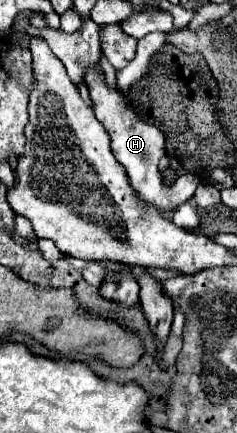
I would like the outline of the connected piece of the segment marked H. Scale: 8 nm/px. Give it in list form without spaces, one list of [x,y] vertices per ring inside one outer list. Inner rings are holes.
[[[87,67],[85,71],[85,83],[89,89],[89,97],[93,101],[93,111],[97,119],[103,123],[111,137],[111,149],[115,159],[125,167],[129,183],[139,191],[139,199],[147,199],[147,203],[155,203],[159,211],[171,211],[177,205],[183,205],[189,201],[199,185],[199,177],[181,177],[173,187],[163,185],[161,173],[157,169],[159,159],[165,155],[165,135],[151,123],[143,119],[141,109],[135,103],[129,103],[129,99],[119,91],[111,89],[107,85],[105,73],[99,67]]]

